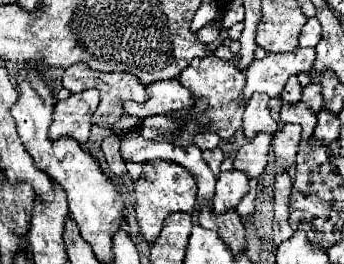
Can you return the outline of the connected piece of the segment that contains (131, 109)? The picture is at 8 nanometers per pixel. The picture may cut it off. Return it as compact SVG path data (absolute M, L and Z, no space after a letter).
M177 79L153 83L153 85L147 85L145 89L147 89L149 99L145 103L133 103L133 101L125 103L123 109L127 115L145 119L151 115L171 113L171 111L187 109L193 105L191 91L181 87L181 83L177 83Z

